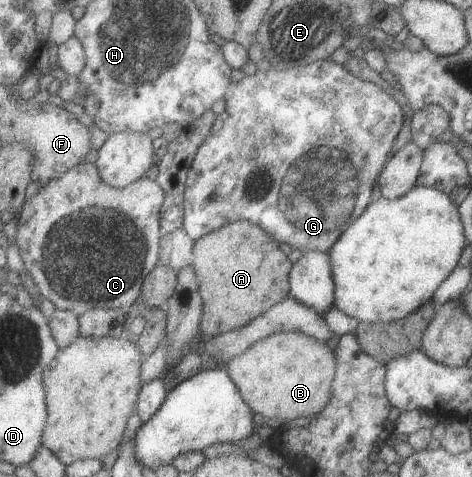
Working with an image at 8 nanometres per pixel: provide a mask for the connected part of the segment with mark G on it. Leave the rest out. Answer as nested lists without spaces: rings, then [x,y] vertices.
[[[328,59],[288,71],[273,70],[272,67],[268,67],[265,70],[258,70],[254,75],[245,75],[240,81],[235,81],[230,85],[226,94],[227,110],[221,116],[217,115],[217,122],[215,122],[211,134],[207,136],[207,140],[203,142],[203,146],[199,148],[195,162],[192,164],[191,172],[189,172],[184,204],[185,230],[191,235],[191,238],[197,240],[197,238],[201,238],[201,236],[205,236],[205,234],[209,234],[209,232],[213,232],[217,228],[220,229],[228,224],[243,221],[243,218],[245,218],[245,220],[249,220],[253,224],[263,226],[279,242],[289,244],[292,249],[296,248],[302,253],[307,251],[330,253],[333,250],[333,246],[339,242],[339,238],[343,236],[343,233],[349,230],[349,226],[353,226],[353,222],[372,204],[374,197],[378,194],[377,190],[381,174],[385,172],[385,168],[387,168],[394,155],[391,153],[393,144],[395,144],[401,128],[405,128],[403,127],[405,114],[401,104],[385,91],[373,82],[359,80],[351,70],[347,70],[342,64],[330,62]]]

